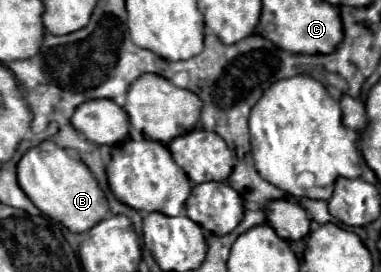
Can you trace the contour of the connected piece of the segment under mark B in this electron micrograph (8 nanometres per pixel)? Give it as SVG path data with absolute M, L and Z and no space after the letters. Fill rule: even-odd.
M42 141L38 147L26 151L18 163L17 181L20 189L44 215L62 223L72 233L84 233L92 229L110 211L104 191L98 187L88 167L84 167L80 159L68 155L68 151L58 147L54 141Z

